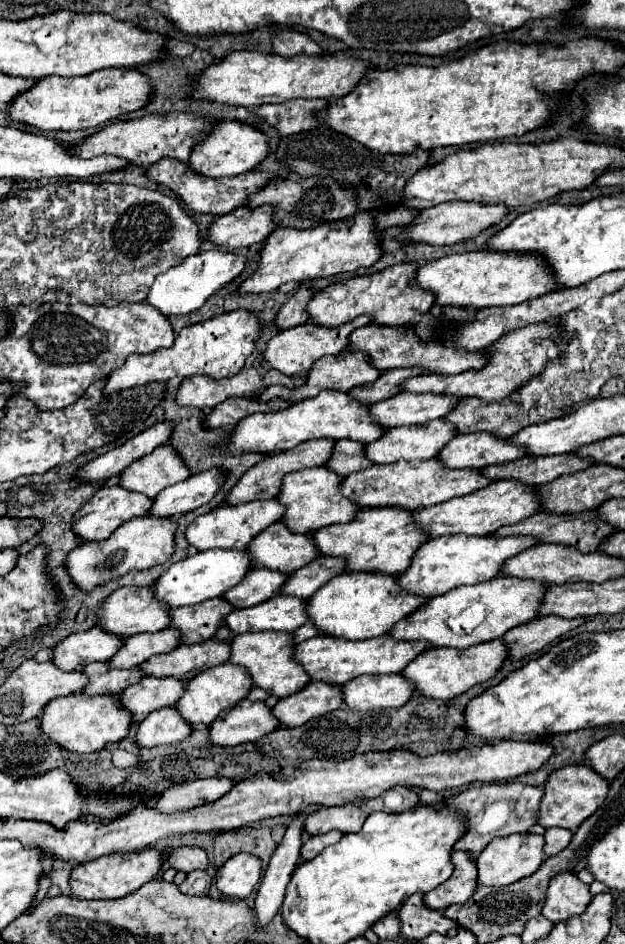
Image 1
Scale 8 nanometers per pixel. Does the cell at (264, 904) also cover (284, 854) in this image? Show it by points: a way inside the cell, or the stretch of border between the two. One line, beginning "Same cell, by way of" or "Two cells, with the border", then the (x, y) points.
Same cell, by way of (271, 883)

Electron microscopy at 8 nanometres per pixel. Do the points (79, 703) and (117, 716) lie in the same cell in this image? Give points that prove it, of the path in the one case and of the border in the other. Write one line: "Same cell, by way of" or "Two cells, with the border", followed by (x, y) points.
Same cell, by way of (98, 716)

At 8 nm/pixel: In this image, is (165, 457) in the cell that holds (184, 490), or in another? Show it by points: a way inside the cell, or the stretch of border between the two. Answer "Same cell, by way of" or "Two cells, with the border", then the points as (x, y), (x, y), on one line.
Two cells, with the border (154, 500), (163, 489), (175, 485), (179, 481), (186, 481), (192, 473)

